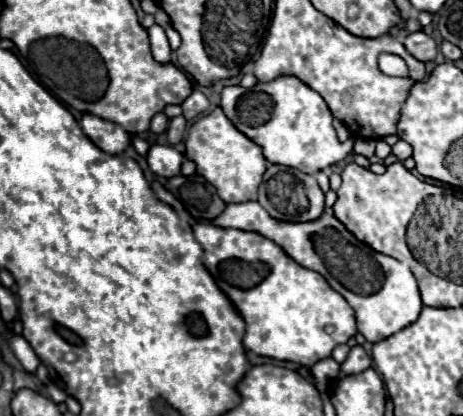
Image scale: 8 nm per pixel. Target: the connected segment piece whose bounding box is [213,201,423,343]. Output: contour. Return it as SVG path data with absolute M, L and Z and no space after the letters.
M245 201L227 205L223 217L219 217L219 221L213 221L213 225L261 233L263 237L269 237L271 241L281 245L299 265L321 273L329 281L329 285L339 291L355 309L357 329L371 343L377 343L401 331L403 327L411 325L421 313L423 303L417 293L419 289L411 269L405 263L359 243L333 215L325 213L317 221L309 223L283 223L275 221L257 201Z

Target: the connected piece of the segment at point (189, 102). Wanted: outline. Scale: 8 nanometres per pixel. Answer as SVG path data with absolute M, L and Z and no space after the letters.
M195 89L195 91L181 103L181 109L183 109L183 117L185 117L185 119L193 119L193 117L201 115L203 111L207 111L207 107L209 107L209 101L207 101L207 97L205 97L199 89Z

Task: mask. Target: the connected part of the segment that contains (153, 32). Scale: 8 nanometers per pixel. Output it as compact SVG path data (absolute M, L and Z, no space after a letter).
M153 25L149 31L149 39L151 39L151 53L155 57L155 61L159 63L169 63L171 61L171 47L167 41L165 31L159 25Z

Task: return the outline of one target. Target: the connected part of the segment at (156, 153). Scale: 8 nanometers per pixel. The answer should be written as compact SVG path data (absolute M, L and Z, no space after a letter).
M151 145L147 151L147 165L159 177L175 177L181 173L183 155L171 145Z

